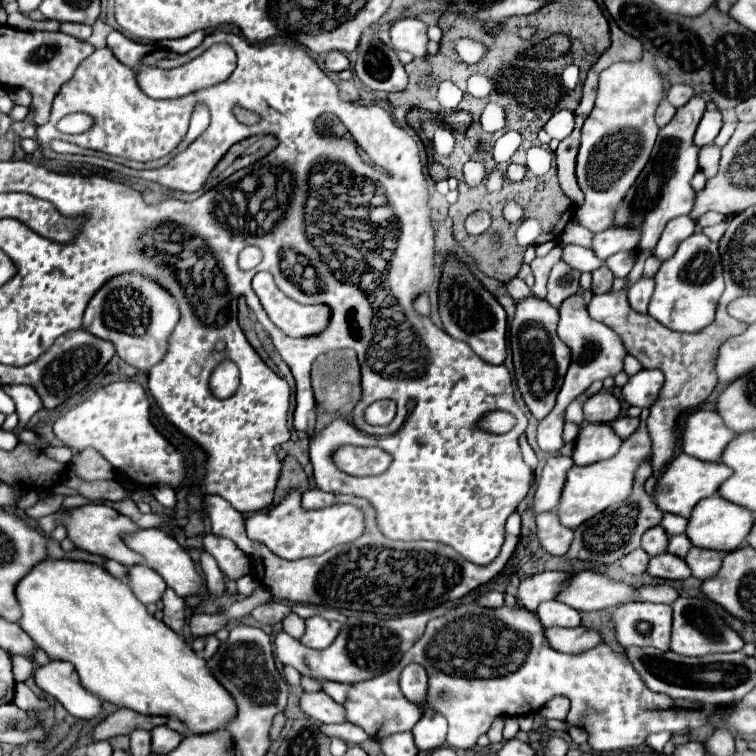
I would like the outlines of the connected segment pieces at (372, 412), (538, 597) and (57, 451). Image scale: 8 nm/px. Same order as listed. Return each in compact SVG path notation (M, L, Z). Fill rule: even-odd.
M380 400L371 404L365 411L365 419L373 425L389 424L395 417L393 400Z
M568 572L534 574L526 580L522 580L520 590L518 590L518 598L528 610L536 610L538 604L542 604L546 600L554 600L556 592L560 592L560 588L564 588L564 584L568 582L570 576L572 574L568 574Z
M47 447L45 448L45 452L50 458L54 458L58 462L69 463L73 454L71 450L67 447Z

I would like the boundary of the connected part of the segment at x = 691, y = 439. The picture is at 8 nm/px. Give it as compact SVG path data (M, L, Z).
M698 410L686 418L682 432L682 450L698 460L722 462L722 452L736 438L716 410Z

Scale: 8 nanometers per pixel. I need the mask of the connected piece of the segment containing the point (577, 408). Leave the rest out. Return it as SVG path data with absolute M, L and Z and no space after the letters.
M574 400L568 410L566 410L566 420L568 422L576 422L576 424L582 424L582 402L580 400Z

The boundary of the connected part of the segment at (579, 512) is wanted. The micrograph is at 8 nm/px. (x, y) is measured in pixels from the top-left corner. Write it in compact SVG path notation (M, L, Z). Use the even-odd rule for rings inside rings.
M644 408L640 414L640 426L638 430L626 438L618 450L618 454L610 460L602 460L590 466L574 466L568 472L568 480L566 486L562 490L562 498L558 504L558 514L560 514L560 522L568 528L578 528L582 522L586 522L588 518L596 516L598 512L602 512L604 508L624 502L630 494L632 494L632 484L634 484L634 474L638 470L638 466L644 460L652 458L652 440L646 428L646 418L648 418L648 410Z

